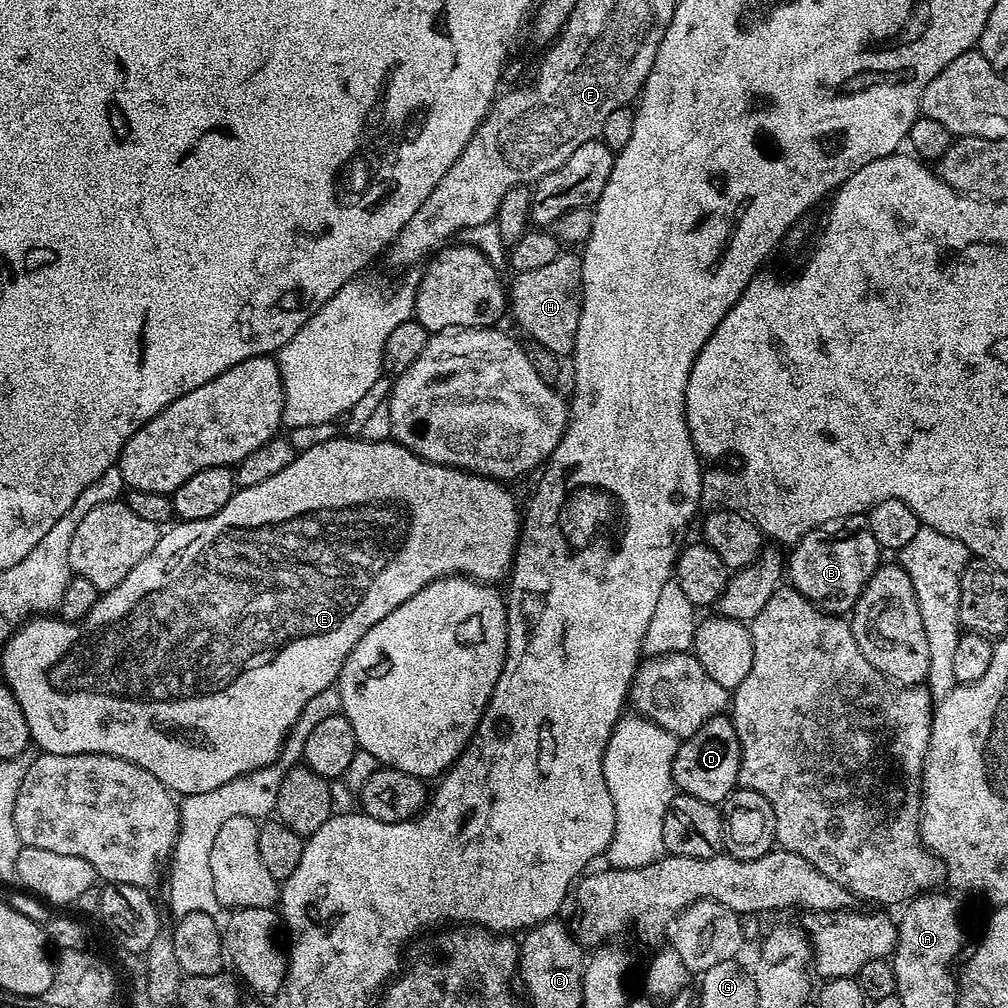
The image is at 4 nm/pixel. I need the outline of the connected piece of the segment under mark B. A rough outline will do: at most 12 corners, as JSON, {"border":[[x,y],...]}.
{"border":[[859,519],[796,541],[786,576],[817,608],[852,607],[882,563]]}

